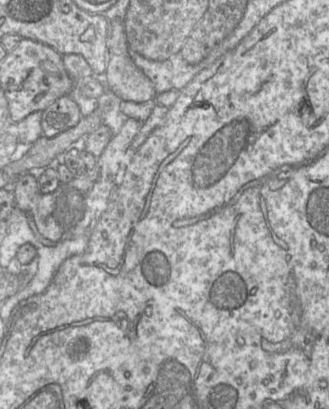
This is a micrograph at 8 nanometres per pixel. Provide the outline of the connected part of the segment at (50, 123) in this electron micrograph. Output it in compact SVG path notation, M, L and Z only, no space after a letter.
M69 95L61 96L42 111L42 136L55 137L77 125L81 118L78 104Z

